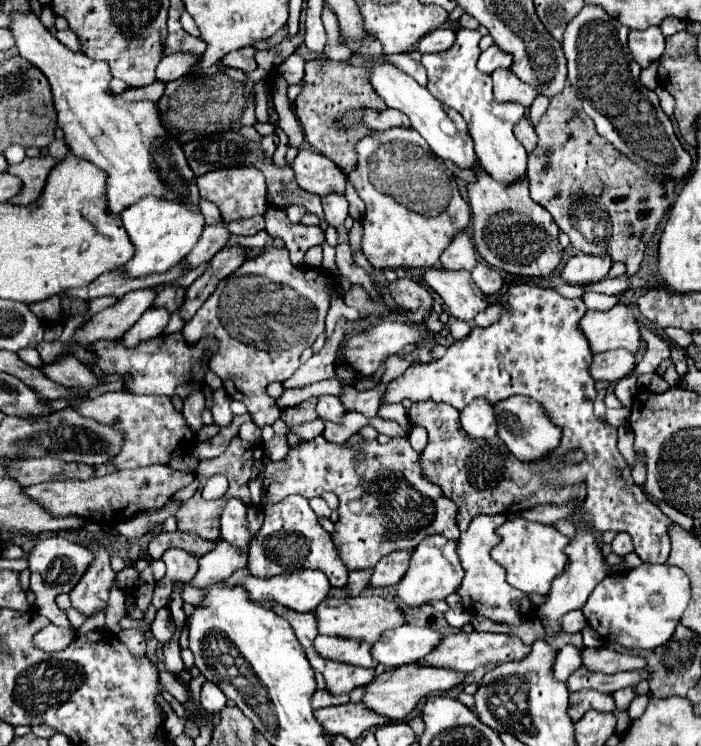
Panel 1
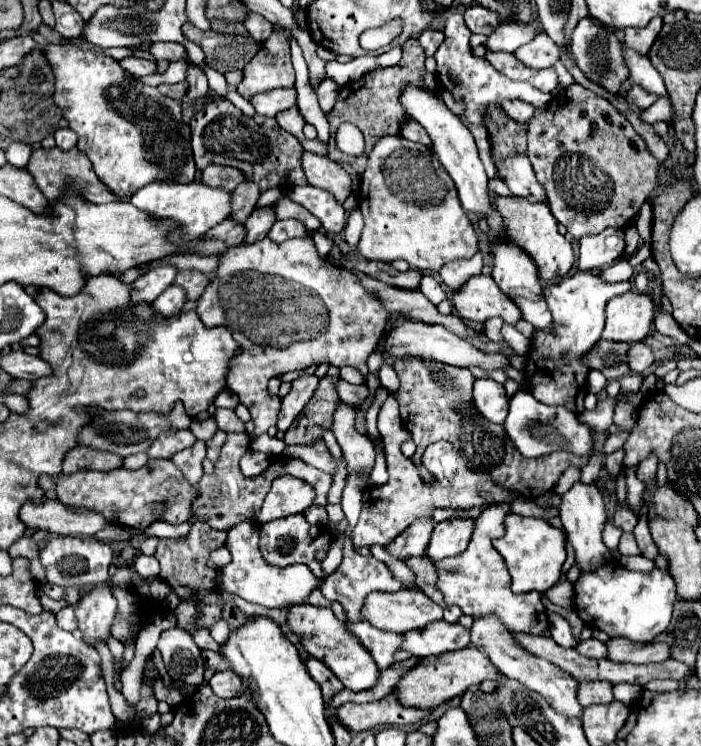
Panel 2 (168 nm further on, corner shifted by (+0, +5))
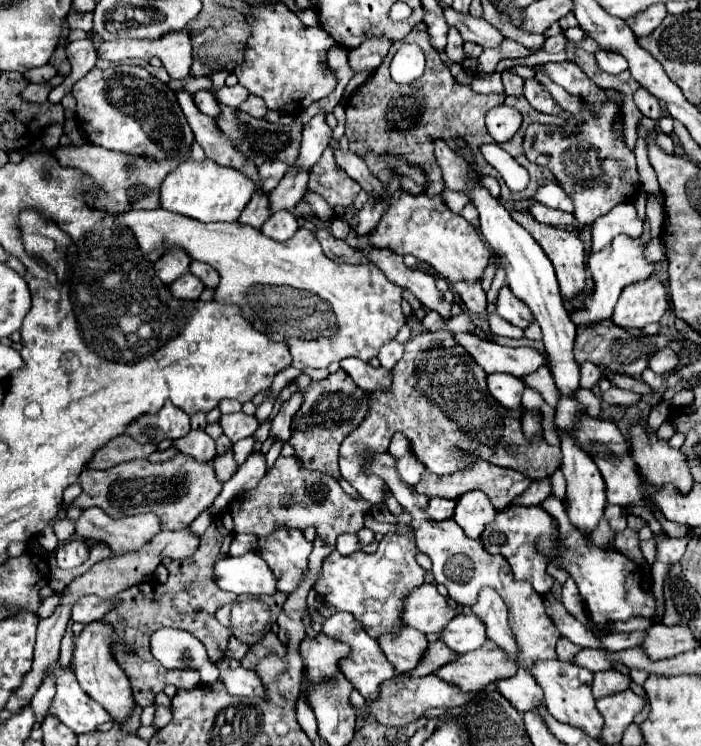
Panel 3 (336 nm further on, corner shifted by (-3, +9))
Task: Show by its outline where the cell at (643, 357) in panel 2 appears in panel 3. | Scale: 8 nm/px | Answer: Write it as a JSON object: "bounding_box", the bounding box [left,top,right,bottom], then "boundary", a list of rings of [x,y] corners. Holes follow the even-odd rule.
{"bounding_box":[650,347,680,375],"boundary":[[[666,347],[666,349],[658,351],[658,353],[650,359],[650,369],[652,369],[654,373],[660,373],[660,375],[672,373],[672,371],[678,367],[678,361],[680,361],[680,359],[678,359],[676,351],[670,349],[670,347]]]}

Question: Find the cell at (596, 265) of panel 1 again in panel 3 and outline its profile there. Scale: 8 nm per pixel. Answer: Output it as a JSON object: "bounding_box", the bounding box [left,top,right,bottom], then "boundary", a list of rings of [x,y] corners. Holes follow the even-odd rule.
{"bounding_box":[592,201,644,251],"boundary":[[[632,201],[618,203],[612,211],[596,219],[592,227],[592,251],[600,251],[606,247],[618,233],[626,233],[630,237],[640,237],[644,231],[644,221],[638,217]]]}

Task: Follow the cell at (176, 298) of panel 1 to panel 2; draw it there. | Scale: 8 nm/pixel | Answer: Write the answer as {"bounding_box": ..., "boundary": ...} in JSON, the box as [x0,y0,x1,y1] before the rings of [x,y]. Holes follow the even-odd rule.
{"bounding_box":[175,271,211,301],"boundary":[[[179,271],[175,277],[175,285],[179,285],[185,291],[187,301],[197,301],[209,281],[211,281],[209,275],[195,273],[195,271]]]}

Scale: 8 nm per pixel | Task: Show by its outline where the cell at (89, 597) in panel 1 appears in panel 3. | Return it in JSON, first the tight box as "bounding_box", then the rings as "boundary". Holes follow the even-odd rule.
{"bounding_box":[70,621,134,727],"boundary":[[[100,621],[90,623],[84,627],[80,635],[76,635],[70,665],[76,673],[80,687],[112,715],[112,721],[116,721],[122,727],[126,719],[132,717],[134,713],[134,699],[132,699],[132,687],[130,687],[128,675],[118,667],[118,663],[112,659],[112,653],[108,651],[108,625],[106,623],[100,623]]]}

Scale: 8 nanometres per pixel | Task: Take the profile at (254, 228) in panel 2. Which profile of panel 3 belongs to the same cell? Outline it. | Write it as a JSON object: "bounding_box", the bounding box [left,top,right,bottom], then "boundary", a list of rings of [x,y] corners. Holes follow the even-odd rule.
{"bounding_box":[270,167,308,213],"boundary":[[[290,167],[278,187],[270,193],[270,211],[276,213],[280,209],[292,211],[294,205],[304,197],[308,185],[308,171],[306,167]]]}

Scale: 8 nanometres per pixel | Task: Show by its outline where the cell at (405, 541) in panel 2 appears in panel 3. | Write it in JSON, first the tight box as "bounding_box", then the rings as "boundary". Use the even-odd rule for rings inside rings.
{"bounding_box":[428,497,456,521],"boundary":[[[432,497],[428,505],[428,515],[436,521],[442,519],[452,519],[456,507],[456,499],[446,499],[446,497]]]}

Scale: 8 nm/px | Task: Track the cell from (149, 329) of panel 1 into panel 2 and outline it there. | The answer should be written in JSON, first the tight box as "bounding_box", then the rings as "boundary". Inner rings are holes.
{"bounding_box":[151,285,185,317],"boundary":[[[171,285],[151,303],[151,309],[161,317],[171,317],[181,311],[183,303],[185,303],[185,291],[181,291],[181,287],[177,285]]]}

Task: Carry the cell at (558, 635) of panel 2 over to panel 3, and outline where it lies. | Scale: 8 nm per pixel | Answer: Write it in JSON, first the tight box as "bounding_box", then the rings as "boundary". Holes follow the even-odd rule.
{"bounding_box":[556,637,582,663],"boundary":[[[562,637],[562,639],[558,641],[558,645],[556,645],[558,659],[560,659],[560,661],[564,661],[564,663],[574,663],[574,657],[576,657],[576,653],[578,653],[580,649],[582,649],[582,647],[578,647],[578,645],[570,643],[566,637]]]}

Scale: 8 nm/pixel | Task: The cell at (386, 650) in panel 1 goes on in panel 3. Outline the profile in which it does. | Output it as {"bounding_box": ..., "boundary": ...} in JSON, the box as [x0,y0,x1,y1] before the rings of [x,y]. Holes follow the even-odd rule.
{"bounding_box":[442,613,486,655],"boundary":[[[460,613],[442,631],[442,641],[462,655],[484,645],[486,627],[474,613]]]}

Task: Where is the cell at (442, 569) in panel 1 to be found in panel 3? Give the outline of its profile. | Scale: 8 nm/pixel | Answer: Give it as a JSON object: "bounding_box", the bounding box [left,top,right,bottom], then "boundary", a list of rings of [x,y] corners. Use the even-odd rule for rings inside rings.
{"bounding_box":[454,491,496,539],"boundary":[[[468,491],[458,499],[454,521],[464,529],[470,539],[478,539],[484,525],[496,517],[496,509],[484,491]]]}

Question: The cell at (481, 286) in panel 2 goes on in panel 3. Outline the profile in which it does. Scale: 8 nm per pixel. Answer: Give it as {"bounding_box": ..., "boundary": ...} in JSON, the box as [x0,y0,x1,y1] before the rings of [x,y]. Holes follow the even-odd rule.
{"bounding_box":[496,287,534,329],"boundary":[[[508,287],[500,289],[500,295],[496,299],[496,313],[520,329],[526,329],[534,321],[534,315],[528,305],[516,299],[516,295]]]}

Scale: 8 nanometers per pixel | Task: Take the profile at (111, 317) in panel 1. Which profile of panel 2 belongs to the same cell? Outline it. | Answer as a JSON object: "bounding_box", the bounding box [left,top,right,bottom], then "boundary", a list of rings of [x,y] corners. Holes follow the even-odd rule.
{"bounding_box":[131,265,177,303],"boundary":[[[163,265],[159,269],[151,269],[131,283],[131,303],[153,303],[175,279],[177,269]]]}

